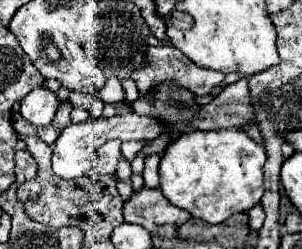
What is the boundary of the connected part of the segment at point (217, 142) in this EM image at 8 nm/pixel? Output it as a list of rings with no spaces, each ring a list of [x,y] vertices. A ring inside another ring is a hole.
[[[193,130],[165,148],[159,164],[161,192],[173,206],[187,210],[191,216],[219,224],[237,212],[247,212],[261,200],[265,192],[263,164],[265,150],[243,130]]]

